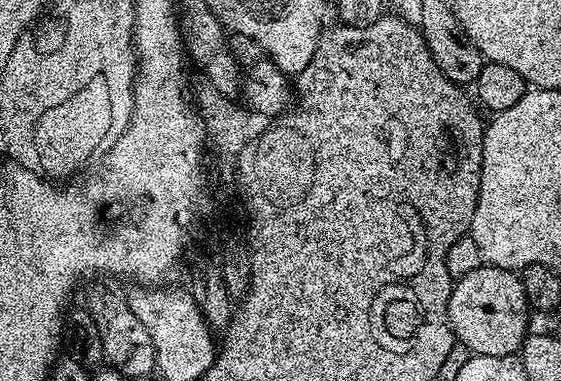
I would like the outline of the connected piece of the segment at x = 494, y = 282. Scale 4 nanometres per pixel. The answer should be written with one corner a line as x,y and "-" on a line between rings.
483,264
479,268
475,268
475,272
467,272
467,276
458,278
453,283
453,291
449,297
449,327
453,330
454,339
460,345
462,342
469,349
470,355
516,355
520,351
521,345
524,344
527,331
530,329
530,327
528,328
529,314
531,315
529,297
525,294
520,277
512,270

